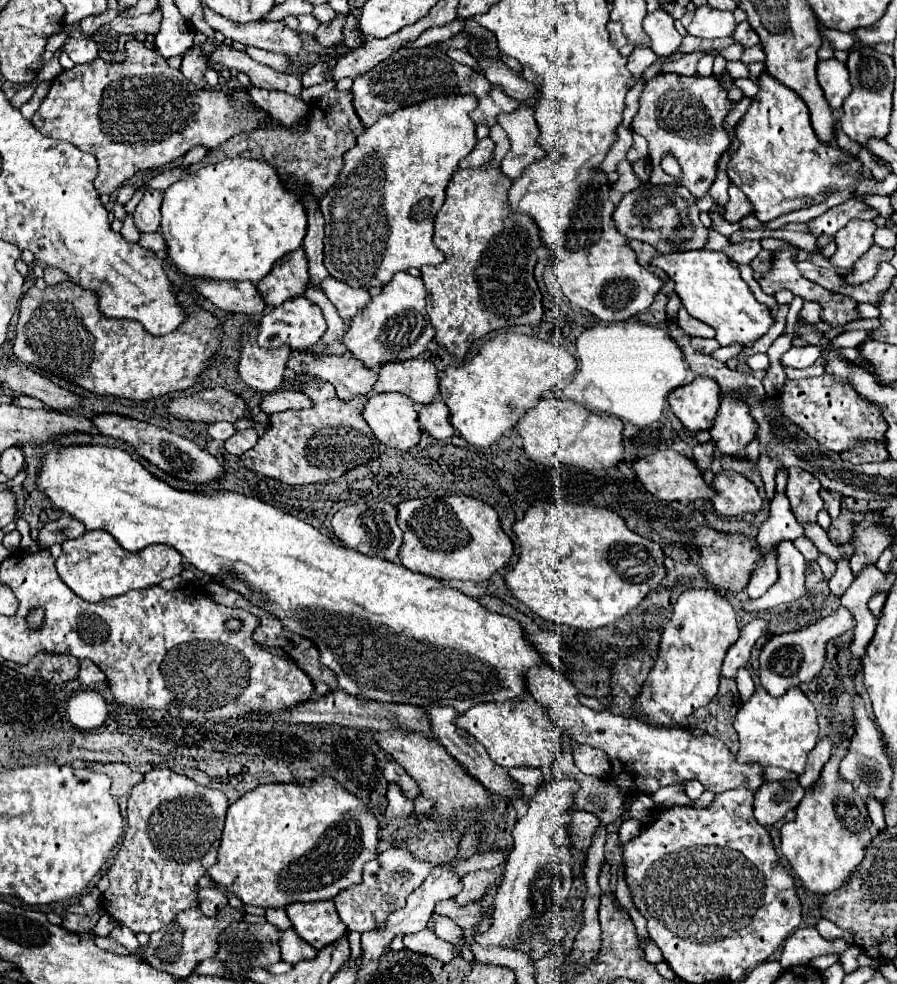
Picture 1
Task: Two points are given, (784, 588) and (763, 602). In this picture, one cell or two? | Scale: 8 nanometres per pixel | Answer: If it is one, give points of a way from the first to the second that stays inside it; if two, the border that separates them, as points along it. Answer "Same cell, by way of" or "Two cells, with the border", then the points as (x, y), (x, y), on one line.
Same cell, by way of (773, 598)

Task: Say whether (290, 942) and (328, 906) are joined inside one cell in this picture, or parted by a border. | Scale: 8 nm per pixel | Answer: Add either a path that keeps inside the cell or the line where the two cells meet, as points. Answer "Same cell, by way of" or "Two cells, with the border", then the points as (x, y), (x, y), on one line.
Two cells, with the border (292, 927), (302, 940), (305, 940), (317, 951)

